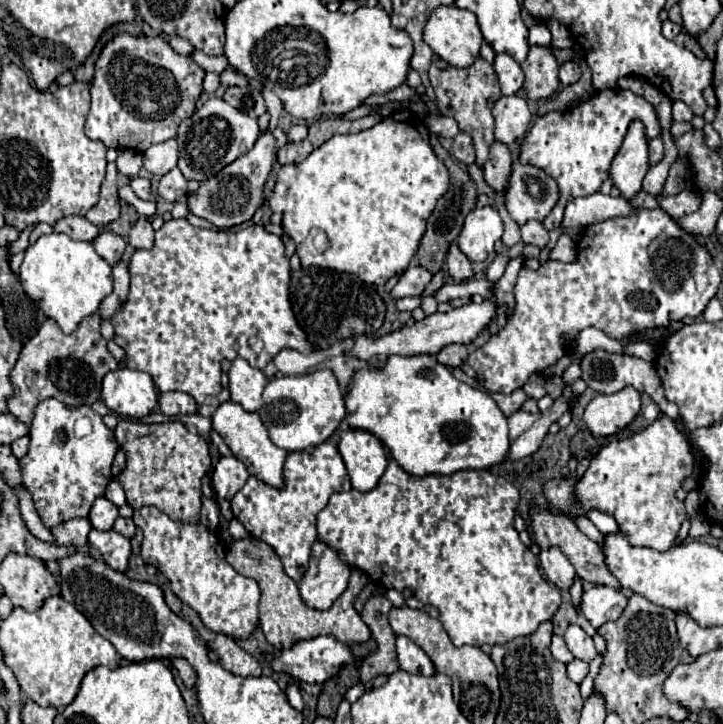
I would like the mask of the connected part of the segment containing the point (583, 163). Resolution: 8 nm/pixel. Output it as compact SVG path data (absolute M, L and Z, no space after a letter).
M624 89L600 91L592 99L564 113L546 113L534 123L530 135L524 137L519 161L540 167L558 183L560 199L548 219L542 221L548 231L562 224L564 207L572 197L586 197L600 189L602 181L608 177L610 163L618 153L632 119L642 119L642 123L646 125L648 139L660 135L661 128L654 107L644 97Z

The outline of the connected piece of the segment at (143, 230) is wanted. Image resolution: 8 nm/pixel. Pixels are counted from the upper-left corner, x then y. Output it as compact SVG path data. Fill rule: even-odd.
M140 217L140 219L130 227L128 243L130 243L134 249L152 249L152 245L154 245L154 229L152 229L152 225L150 225L150 219Z

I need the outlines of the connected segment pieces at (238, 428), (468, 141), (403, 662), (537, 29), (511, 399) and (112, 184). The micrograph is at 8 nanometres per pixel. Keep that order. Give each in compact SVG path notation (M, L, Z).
M232 401L220 403L218 411L212 415L212 429L224 439L224 443L230 447L232 455L248 467L250 475L254 475L256 479L264 481L270 487L282 487L282 483L284 483L282 463L286 461L288 451L282 451L280 447L276 447L270 441L266 425L262 423L258 413L248 413L238 403L232 403Z
M458 133L454 137L454 145L452 145L452 153L458 161L466 163L466 165L472 165L474 159L476 159L476 153L474 153L474 145L472 145L472 137L466 135L466 133Z
M396 635L396 653L398 653L398 663L400 669L416 675L434 675L436 669L430 661L430 657L408 637Z
M532 25L532 27L530 27L530 35L528 35L528 43L530 43L530 45L548 47L550 41L552 41L552 35L550 35L548 27L544 27L544 25Z
M516 389L516 391L510 393L510 395L500 395L500 393L490 393L490 395L494 397L494 401L498 403L498 407L502 409L504 415L516 413L516 411L522 407L522 403L528 399L528 395L524 393L524 389Z
M108 163L106 167L106 179L100 187L100 199L98 203L86 213L86 219L94 225L106 225L110 221L116 221L120 217L120 199L118 199L118 173L116 163Z

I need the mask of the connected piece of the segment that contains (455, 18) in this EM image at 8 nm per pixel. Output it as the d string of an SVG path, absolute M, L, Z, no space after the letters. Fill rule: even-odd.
M442 5L442 7L434 9L430 19L426 21L424 41L446 63L450 63L454 67L470 67L470 63L474 63L474 59L480 57L480 47L484 43L484 37L482 37L482 31L478 27L478 19L476 19L476 15L472 11L460 9L456 5L448 5L448 7Z

